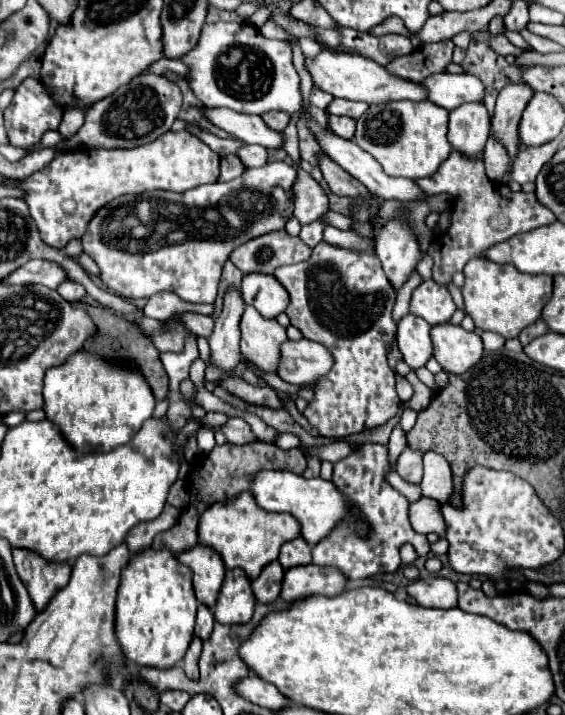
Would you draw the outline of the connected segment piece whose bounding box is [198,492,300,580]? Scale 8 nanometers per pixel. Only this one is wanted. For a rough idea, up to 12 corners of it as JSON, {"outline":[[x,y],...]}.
{"outline":[[252,492],[202,514],[198,542],[250,580],[300,536]]}

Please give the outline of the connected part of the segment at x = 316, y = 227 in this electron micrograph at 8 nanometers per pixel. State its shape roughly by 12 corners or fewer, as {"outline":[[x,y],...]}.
{"outline":[[312,222],[302,226],[300,238],[308,246],[322,240],[324,224]]}

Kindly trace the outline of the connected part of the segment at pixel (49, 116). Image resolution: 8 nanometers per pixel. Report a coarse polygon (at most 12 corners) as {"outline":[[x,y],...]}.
{"outline":[[26,78],[4,110],[8,142],[38,144],[58,130],[64,108]]}

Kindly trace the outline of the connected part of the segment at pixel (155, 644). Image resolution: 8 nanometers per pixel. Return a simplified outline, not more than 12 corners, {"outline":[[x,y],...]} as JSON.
{"outline":[[172,552],[122,568],[116,636],[170,668],[194,636],[192,572]]}

